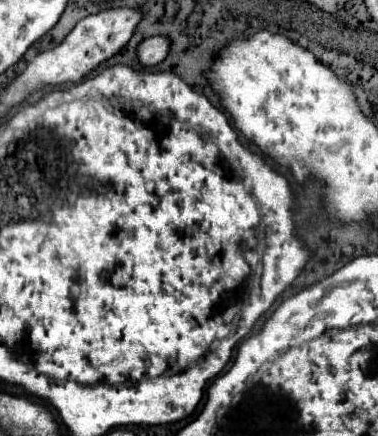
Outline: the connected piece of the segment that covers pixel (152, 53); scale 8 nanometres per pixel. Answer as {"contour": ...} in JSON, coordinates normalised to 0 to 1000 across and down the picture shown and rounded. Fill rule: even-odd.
{"contour":[[[394,85],[394,89],[373,94],[362,126],[378,149],[405,154],[447,126],[442,117],[447,117],[447,85]]]}

